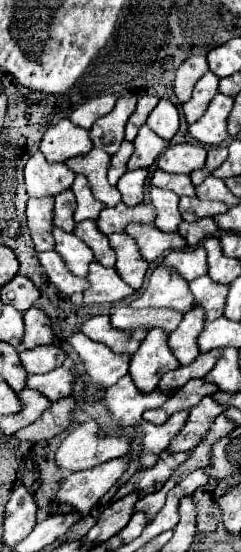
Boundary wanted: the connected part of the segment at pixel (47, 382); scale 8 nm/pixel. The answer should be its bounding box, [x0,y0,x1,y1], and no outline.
[26,367,74,401]

